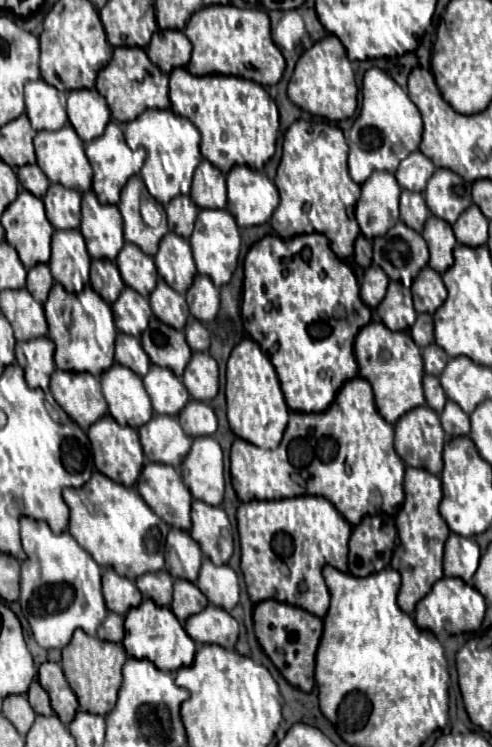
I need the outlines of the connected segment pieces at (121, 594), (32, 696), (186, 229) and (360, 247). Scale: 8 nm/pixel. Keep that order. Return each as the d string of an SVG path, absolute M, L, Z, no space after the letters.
M107 568L103 572L103 596L107 610L117 614L127 614L131 608L143 602L143 596L135 588L135 582L119 576L113 568Z
M37 680L29 686L27 700L29 700L29 704L33 706L33 710L37 714L43 714L43 716L51 716L53 714L51 706L49 706L49 696L47 696L47 692L41 688L41 684Z
M175 196L175 200L171 200L171 204L167 204L165 212L169 218L169 230L183 238L189 238L193 232L195 218L199 214L197 204L189 196Z
M359 234L357 242L355 242L355 262L359 266L363 266L363 268L371 266L371 248L373 248L371 242L363 234Z

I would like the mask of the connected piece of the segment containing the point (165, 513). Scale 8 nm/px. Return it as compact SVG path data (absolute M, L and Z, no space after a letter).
M145 464L139 476L137 492L169 526L179 530L191 528L189 512L193 496L175 468L167 464Z

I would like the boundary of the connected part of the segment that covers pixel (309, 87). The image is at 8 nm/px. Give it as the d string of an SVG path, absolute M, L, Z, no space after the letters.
M329 34L329 36L321 38L297 60L287 94L289 94L291 102L297 104L299 108L303 108L311 114L323 116L327 120L333 120L333 122L347 120L355 114L355 110L357 110L355 74L353 74L347 54L345 54L345 48L337 36Z

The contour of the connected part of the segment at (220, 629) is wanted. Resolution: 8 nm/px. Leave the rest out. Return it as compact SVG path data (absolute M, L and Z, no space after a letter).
M209 604L203 612L187 618L185 632L199 644L233 648L237 642L239 624L223 608L215 608L213 604Z

